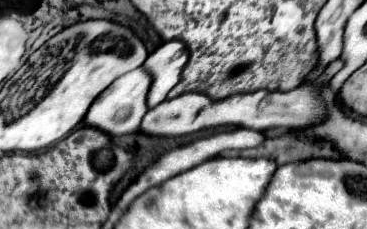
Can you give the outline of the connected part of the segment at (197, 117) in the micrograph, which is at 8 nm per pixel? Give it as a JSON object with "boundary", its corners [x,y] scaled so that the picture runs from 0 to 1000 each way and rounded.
{"boundary":[[[809,380],[798,397],[684,397],[684,406],[640,406],[624,432],[569,432],[553,406],[504,406],[477,432],[455,432],[428,467],[406,476],[384,528],[384,581],[401,590],[444,590],[444,598],[488,598],[515,590],[548,563],[586,563],[586,555],[673,555],[695,572],[766,555],[766,563],[815,563],[853,546],[886,520],[886,467],[869,450],[869,380]]]}

